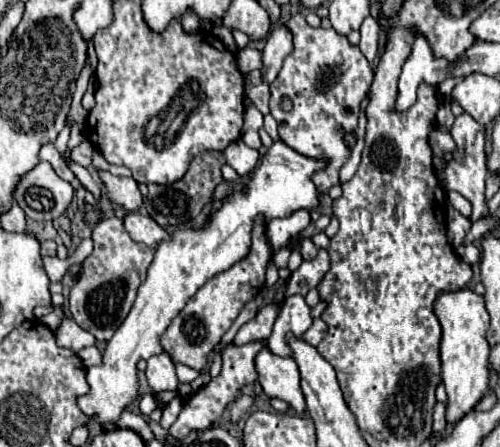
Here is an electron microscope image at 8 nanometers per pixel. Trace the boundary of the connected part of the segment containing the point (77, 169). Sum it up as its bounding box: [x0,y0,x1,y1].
[66,153,100,199]

